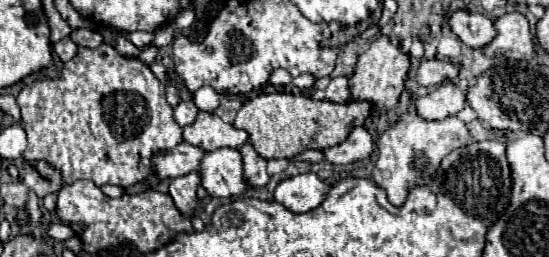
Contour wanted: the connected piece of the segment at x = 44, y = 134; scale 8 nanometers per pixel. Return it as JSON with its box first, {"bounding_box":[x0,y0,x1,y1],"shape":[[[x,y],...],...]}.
{"bounding_box":[16,44,184,186],"shape":[[[100,44],[94,50],[80,48],[78,54],[64,64],[60,78],[32,82],[24,86],[16,102],[20,108],[22,126],[28,136],[24,158],[46,160],[50,166],[62,170],[64,184],[88,178],[96,186],[132,186],[152,174],[154,154],[170,150],[184,140],[182,128],[172,118],[172,108],[166,102],[164,84],[142,60],[124,58],[108,44]]]}

